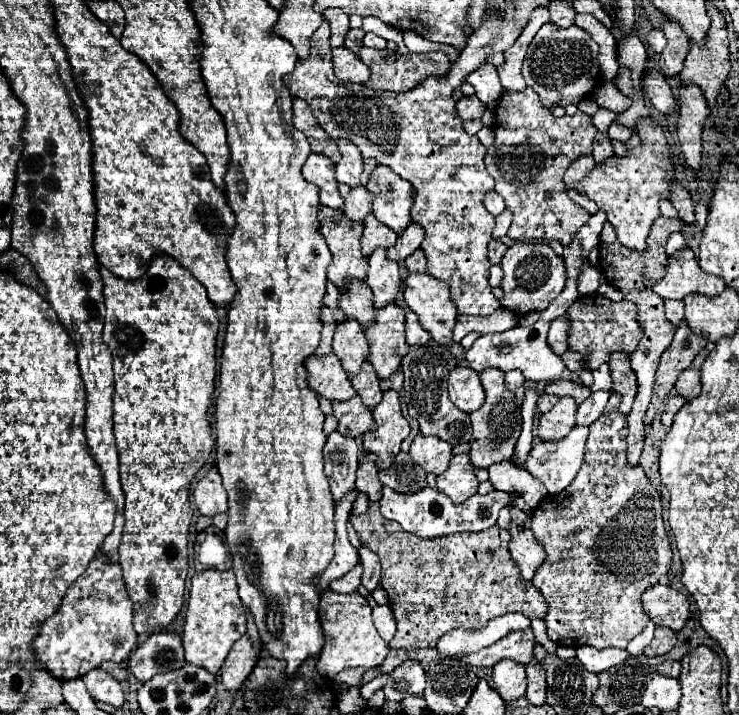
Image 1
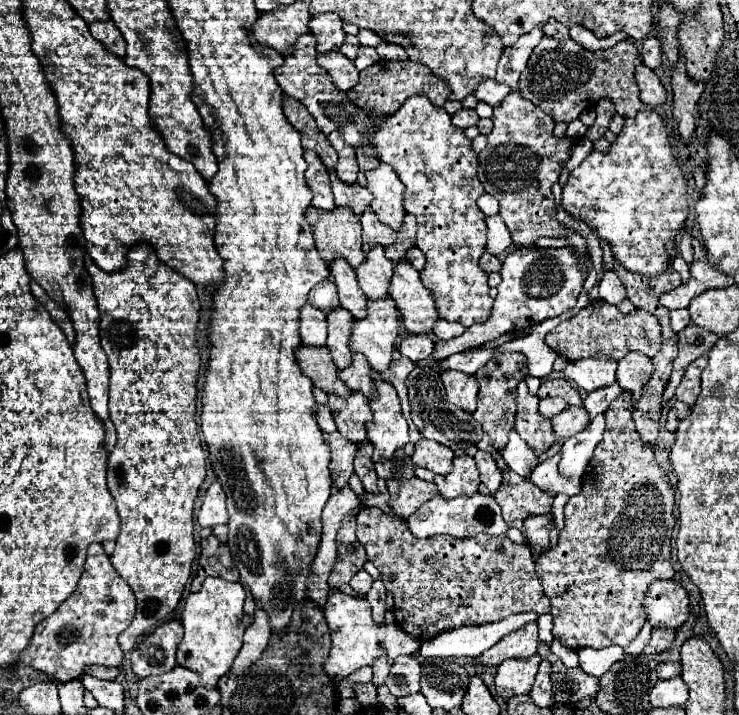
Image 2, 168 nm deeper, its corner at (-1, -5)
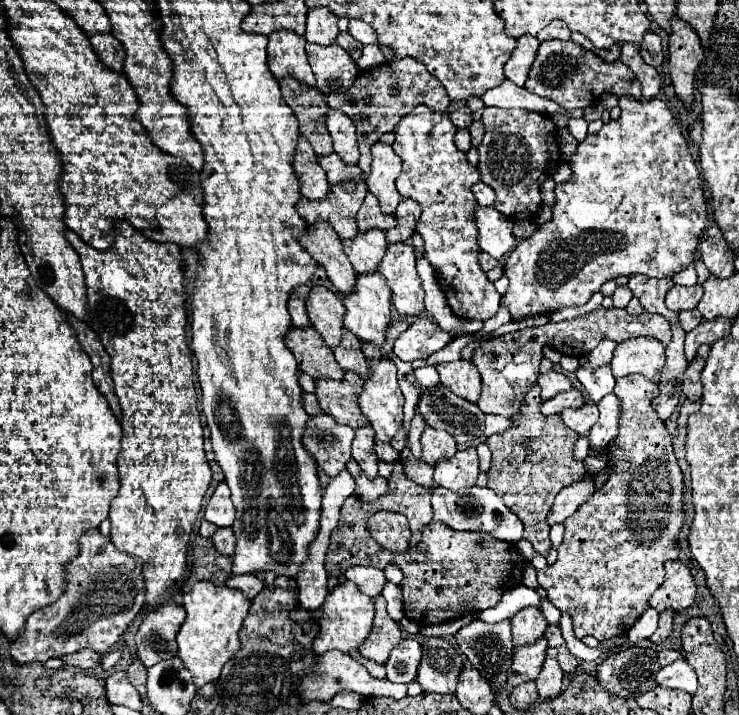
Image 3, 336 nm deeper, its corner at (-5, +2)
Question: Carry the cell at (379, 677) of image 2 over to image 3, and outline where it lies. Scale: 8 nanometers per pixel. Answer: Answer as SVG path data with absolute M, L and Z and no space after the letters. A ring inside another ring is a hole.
M378 595L374 601L376 601L374 625L372 625L368 639L360 647L360 653L366 659L372 659L372 661L384 665L388 661L394 645L398 645L398 641L402 639L402 629L398 623L394 623L390 619L390 615L386 611L386 599L382 595Z

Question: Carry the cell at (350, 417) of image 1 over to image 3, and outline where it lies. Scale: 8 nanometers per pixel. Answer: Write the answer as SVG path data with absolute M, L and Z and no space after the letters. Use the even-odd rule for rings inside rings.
M347 371L342 381L318 379L316 397L326 415L334 417L340 425L350 425L360 429L368 423L358 405L358 395L362 393L362 379L357 374Z

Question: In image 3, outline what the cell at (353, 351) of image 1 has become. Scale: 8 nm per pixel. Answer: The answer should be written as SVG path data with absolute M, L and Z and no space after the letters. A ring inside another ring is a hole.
M312 287L308 299L308 317L312 327L322 335L326 345L338 347L342 343L342 317L346 315L346 307L342 299L328 291L326 287Z

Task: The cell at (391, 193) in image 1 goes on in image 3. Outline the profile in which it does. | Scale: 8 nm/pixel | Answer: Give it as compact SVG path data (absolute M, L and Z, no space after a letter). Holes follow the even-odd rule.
M374 143L372 145L372 171L366 179L368 191L378 197L380 209L386 215L392 215L398 207L402 195L396 189L396 179L402 169L400 157L392 151L392 147Z

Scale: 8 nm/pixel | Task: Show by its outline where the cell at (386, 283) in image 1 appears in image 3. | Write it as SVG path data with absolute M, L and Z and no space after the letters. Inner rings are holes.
M370 229L364 235L354 237L352 241L342 241L344 245L344 253L348 255L354 271L358 275L362 273L376 273L378 271L378 263L382 261L388 243L382 231L378 229Z

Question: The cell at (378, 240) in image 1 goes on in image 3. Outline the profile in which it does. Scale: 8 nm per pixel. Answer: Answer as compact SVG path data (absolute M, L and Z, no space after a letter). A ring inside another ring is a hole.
M366 193L366 199L358 211L358 229L360 233L366 233L370 229L380 229L388 231L396 225L394 215L384 215L378 207L378 199L372 193Z

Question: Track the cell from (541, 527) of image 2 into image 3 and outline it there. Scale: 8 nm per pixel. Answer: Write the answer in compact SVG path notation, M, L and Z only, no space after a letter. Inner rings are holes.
M592 477L586 481L578 481L574 485L568 485L566 489L562 489L558 493L558 497L554 499L554 505L548 513L548 525L554 523L562 523L566 517L570 517L580 505L582 501L588 499L588 495L594 493L594 483Z

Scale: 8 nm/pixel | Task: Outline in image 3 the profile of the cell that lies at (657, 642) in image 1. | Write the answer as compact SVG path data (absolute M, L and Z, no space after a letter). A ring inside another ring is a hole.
M666 609L660 613L660 621L658 621L658 629L656 633L650 637L652 643L662 643L670 633L672 633L672 617L674 617L674 611Z

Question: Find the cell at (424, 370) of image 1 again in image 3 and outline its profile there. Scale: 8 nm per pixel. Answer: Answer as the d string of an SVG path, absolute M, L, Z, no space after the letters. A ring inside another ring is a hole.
M442 383L426 387L418 411L430 427L448 431L456 443L468 443L472 437L478 437L484 427L484 413L478 405L454 395Z

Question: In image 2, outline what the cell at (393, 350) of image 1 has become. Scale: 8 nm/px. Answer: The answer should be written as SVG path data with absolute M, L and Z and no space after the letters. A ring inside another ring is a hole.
M390 296L368 300L366 318L354 320L350 334L350 350L366 356L370 366L384 372L390 364L398 336L398 310Z

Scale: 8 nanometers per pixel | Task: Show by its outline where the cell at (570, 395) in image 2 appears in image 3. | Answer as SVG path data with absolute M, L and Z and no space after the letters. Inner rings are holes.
M548 371L546 375L540 375L538 377L538 385L542 389L540 397L546 401L550 397L554 397L556 393L562 393L562 391L568 391L572 389L572 381L564 375L564 373L558 373L558 371Z

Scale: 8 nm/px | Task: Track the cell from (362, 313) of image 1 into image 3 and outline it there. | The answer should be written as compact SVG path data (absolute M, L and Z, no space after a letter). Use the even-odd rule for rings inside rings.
M328 223L310 225L308 237L302 239L302 245L326 269L328 279L342 295L354 291L356 273L342 249L342 241L340 241L338 233Z

